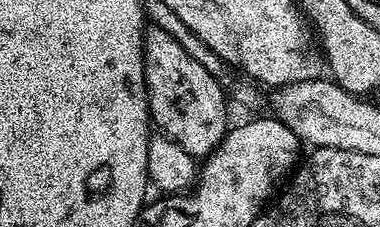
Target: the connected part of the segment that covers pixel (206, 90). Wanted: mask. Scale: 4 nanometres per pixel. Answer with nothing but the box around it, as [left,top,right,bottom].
[145,26,231,157]

